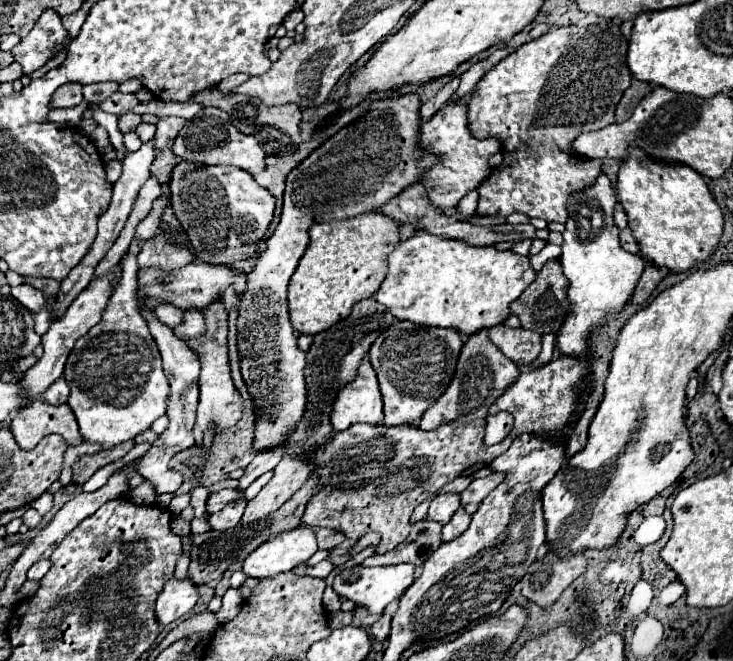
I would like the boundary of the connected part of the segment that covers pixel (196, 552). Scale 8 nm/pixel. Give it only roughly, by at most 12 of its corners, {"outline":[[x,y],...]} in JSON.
{"outline":[[313,477],[273,515],[191,537],[189,577],[215,587],[271,535],[299,527]]}

